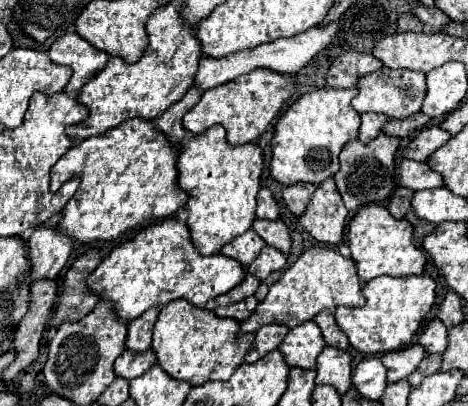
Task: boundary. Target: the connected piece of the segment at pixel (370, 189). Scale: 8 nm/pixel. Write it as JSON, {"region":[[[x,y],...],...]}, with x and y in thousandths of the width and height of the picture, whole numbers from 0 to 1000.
{"region":[[[812,328],[803,347],[786,357],[769,347],[744,352],[726,377],[726,421],[718,426],[714,446],[735,490],[744,520],[765,520],[774,505],[791,500],[821,500],[846,466],[846,377],[855,362],[855,342]]]}

